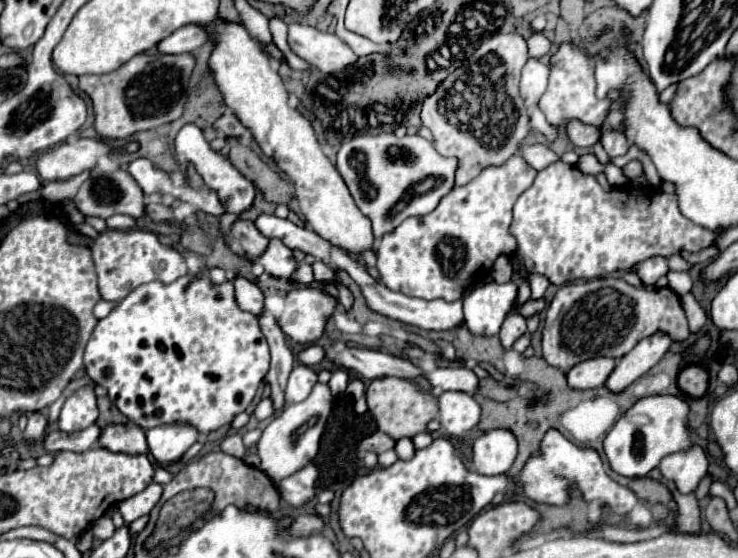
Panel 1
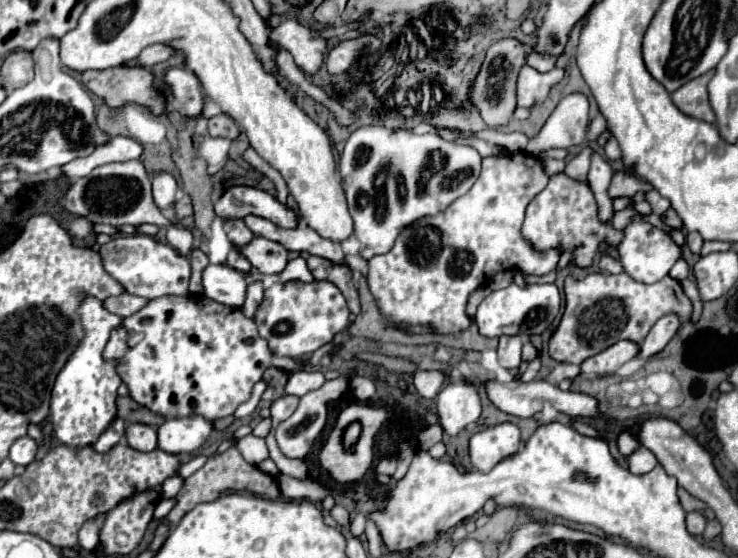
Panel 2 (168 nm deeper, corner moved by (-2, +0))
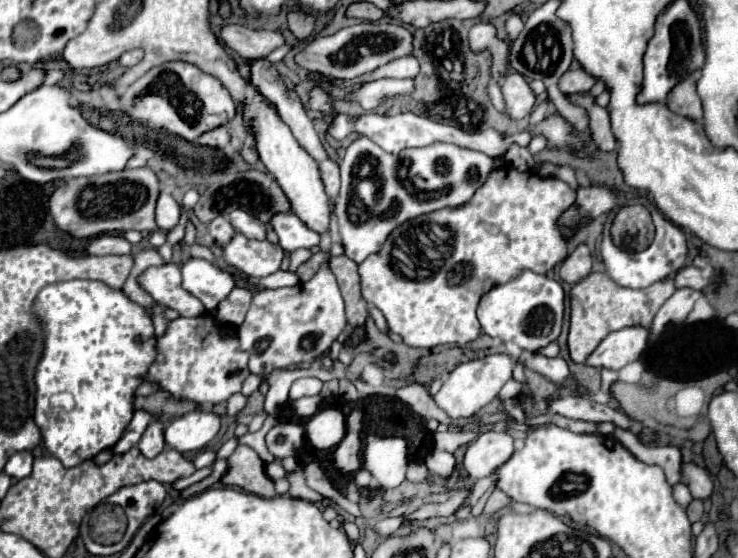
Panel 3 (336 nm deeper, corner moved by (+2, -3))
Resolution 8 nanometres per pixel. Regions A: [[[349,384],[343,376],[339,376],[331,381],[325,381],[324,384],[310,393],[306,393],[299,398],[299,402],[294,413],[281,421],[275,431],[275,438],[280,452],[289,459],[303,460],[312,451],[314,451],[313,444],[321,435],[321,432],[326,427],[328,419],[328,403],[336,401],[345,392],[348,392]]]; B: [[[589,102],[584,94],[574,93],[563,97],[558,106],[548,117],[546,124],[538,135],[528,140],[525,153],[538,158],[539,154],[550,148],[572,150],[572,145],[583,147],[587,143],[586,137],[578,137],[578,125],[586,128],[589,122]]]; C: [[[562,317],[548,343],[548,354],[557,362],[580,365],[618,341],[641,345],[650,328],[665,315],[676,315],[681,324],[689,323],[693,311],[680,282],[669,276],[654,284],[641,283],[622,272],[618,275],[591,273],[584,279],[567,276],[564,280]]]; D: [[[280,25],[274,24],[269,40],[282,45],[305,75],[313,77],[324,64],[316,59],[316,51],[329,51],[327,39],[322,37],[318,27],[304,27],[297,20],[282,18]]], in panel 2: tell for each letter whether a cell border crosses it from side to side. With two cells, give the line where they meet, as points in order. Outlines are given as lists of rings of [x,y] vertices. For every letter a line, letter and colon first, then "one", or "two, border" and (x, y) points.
A: one
B: one
C: one
D: one

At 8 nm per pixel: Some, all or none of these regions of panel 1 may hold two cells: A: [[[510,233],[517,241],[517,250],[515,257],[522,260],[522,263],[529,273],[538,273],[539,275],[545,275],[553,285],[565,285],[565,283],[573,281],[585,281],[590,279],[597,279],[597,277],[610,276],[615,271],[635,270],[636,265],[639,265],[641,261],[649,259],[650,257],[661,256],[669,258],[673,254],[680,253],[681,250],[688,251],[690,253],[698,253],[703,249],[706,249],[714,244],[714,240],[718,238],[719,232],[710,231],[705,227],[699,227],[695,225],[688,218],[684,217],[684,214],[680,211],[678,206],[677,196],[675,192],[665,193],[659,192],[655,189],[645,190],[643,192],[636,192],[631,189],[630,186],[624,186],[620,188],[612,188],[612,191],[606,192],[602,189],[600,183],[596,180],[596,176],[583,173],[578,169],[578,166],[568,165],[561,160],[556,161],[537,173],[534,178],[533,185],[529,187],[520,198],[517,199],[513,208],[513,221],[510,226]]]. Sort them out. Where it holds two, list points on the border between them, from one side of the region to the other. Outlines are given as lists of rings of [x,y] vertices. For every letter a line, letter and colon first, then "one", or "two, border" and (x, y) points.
A: one

